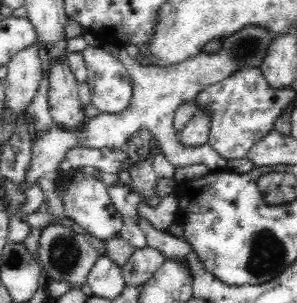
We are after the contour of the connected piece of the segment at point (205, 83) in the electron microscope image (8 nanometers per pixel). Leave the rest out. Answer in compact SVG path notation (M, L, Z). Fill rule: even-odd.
M248 24L239 32L219 39L221 41L219 51L213 53L201 51L199 54L167 68L160 68L157 65L141 65L135 58L127 54L123 45L109 47L109 51L123 62L130 73L133 84L133 99L131 99L130 107L127 107L123 113L117 113L117 115L101 113L94 119L89 118L78 132L61 130L61 127L55 125L46 134L34 138L31 163L27 173L25 173L23 183L19 183L21 187L17 185L17 188L25 192L37 182L39 177L51 175L53 169L57 169L57 165L65 159L65 151L69 147L96 150L107 148L107 150L118 152L125 150L129 137L139 130L147 130L153 134L154 139L162 148L164 156L173 164L175 169L202 163L213 172L228 170L227 160L222 158L209 145L209 142L200 146L195 145L194 148L188 148L180 143L180 139L173 132L175 111L185 102L196 103L196 97L200 90L207 89L208 86L215 85L226 77L231 77L236 69L260 66L267 55L268 47L271 46L272 38L275 36L261 28L261 25Z

